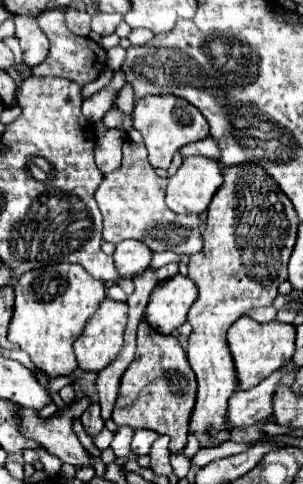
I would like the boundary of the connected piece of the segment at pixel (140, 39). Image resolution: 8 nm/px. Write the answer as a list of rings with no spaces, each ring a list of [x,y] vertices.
[[[133,29],[133,31],[129,33],[131,45],[145,45],[145,43],[149,43],[151,39],[153,39],[153,33],[147,31],[147,29]]]

